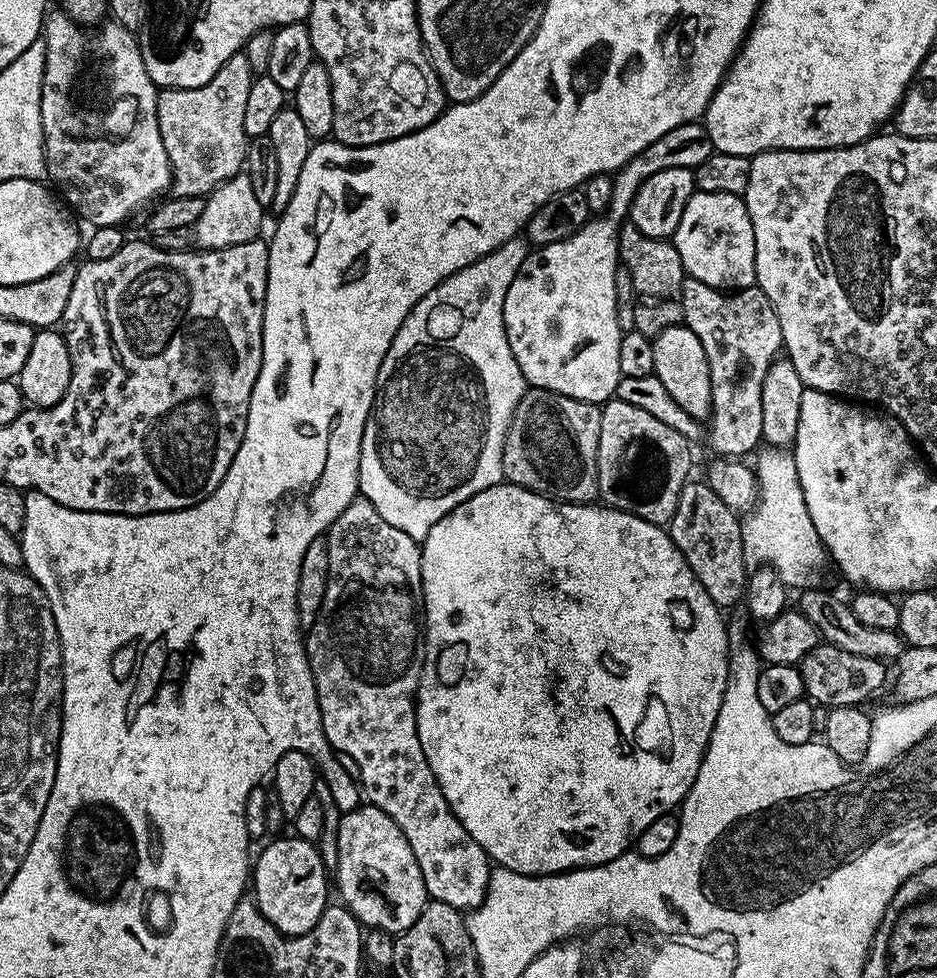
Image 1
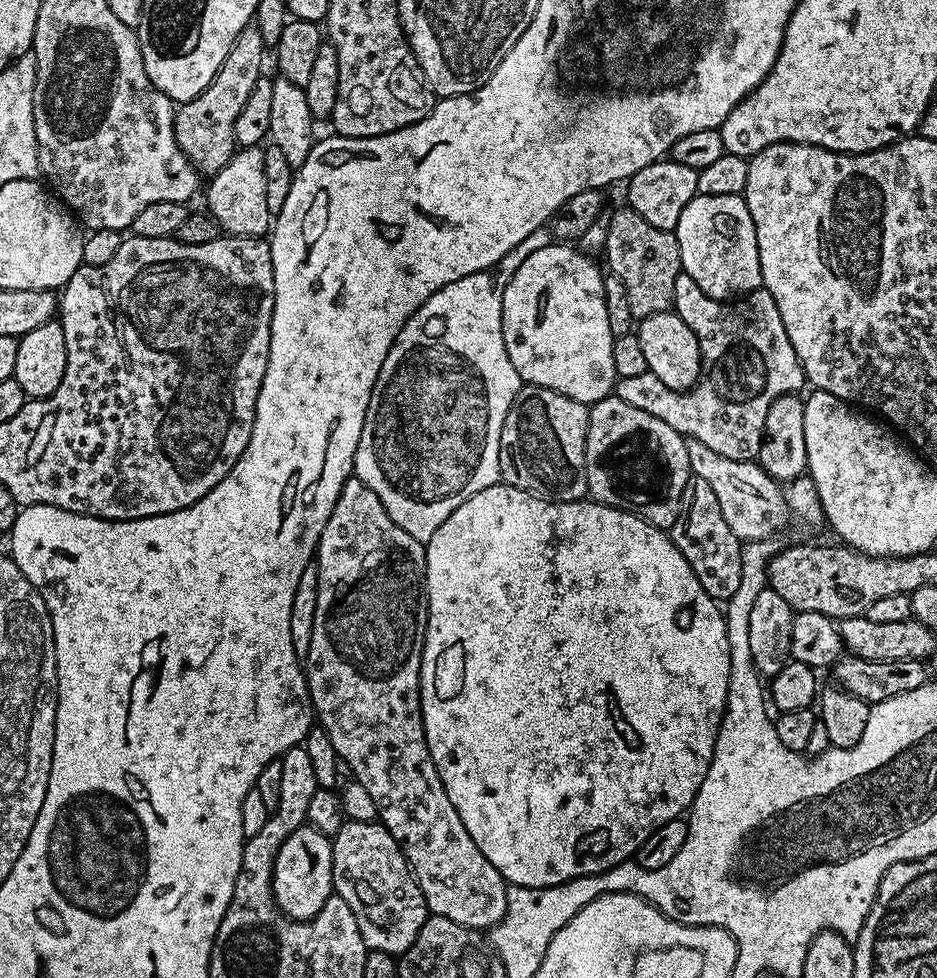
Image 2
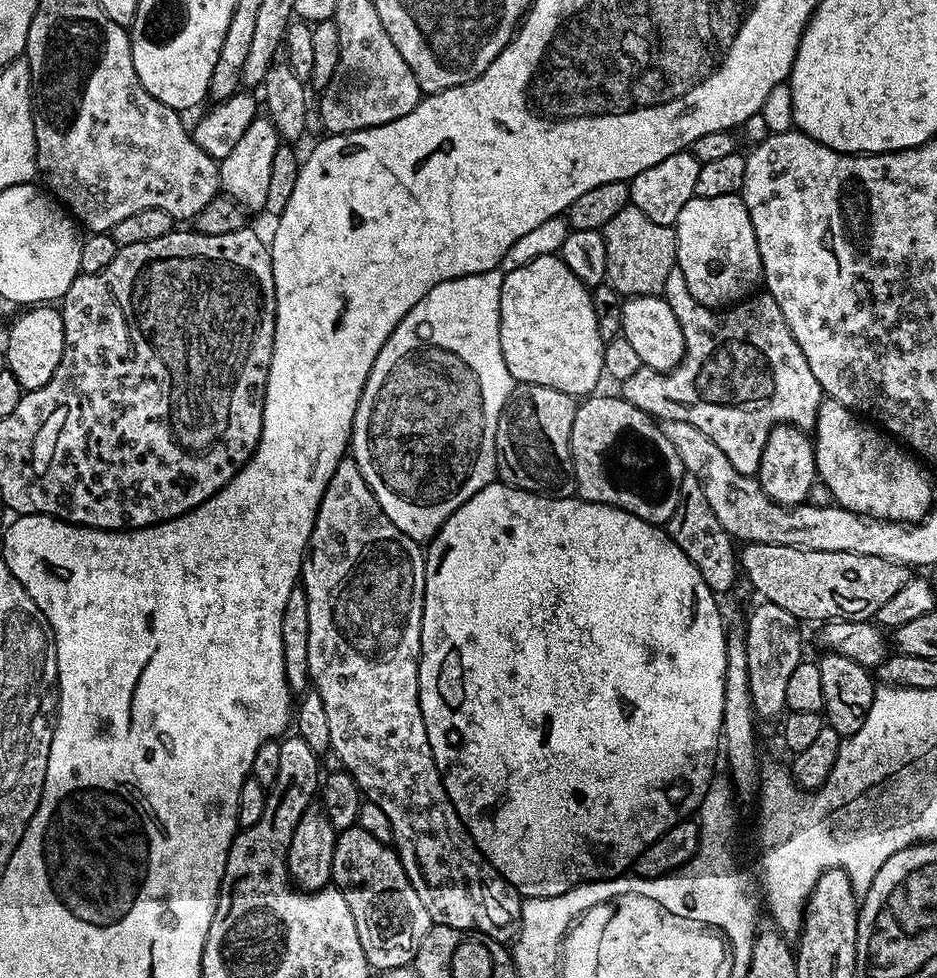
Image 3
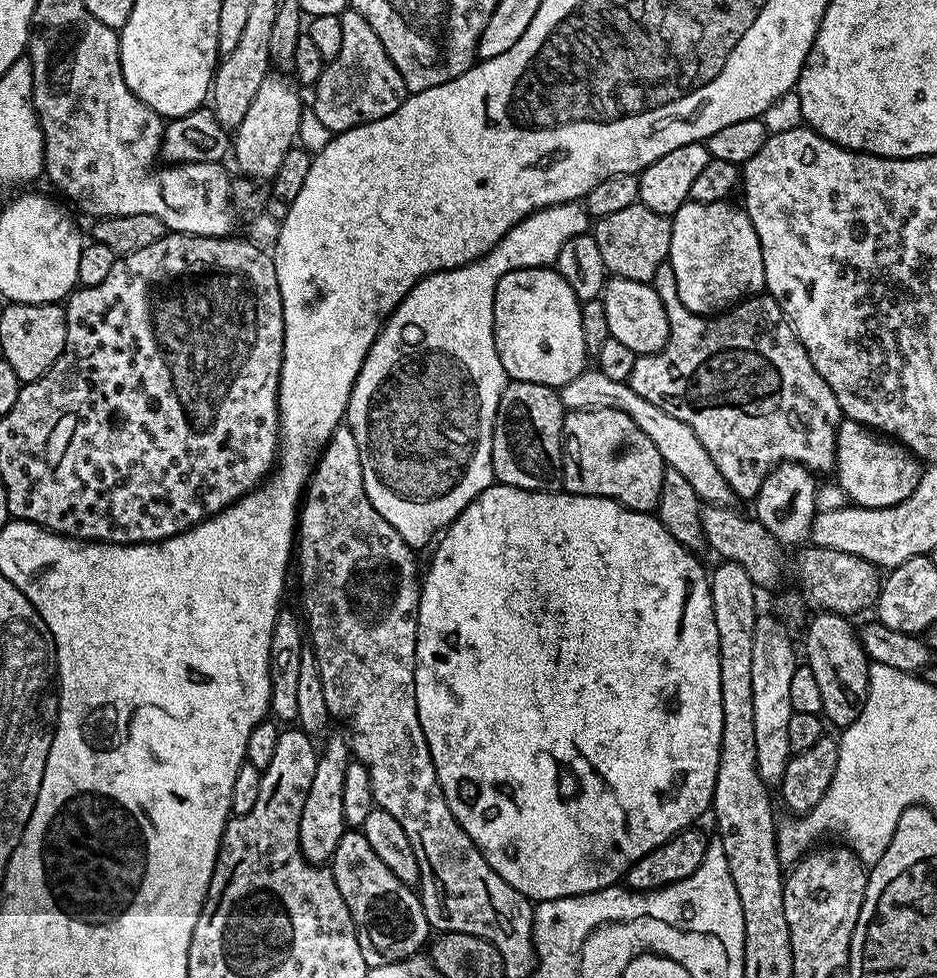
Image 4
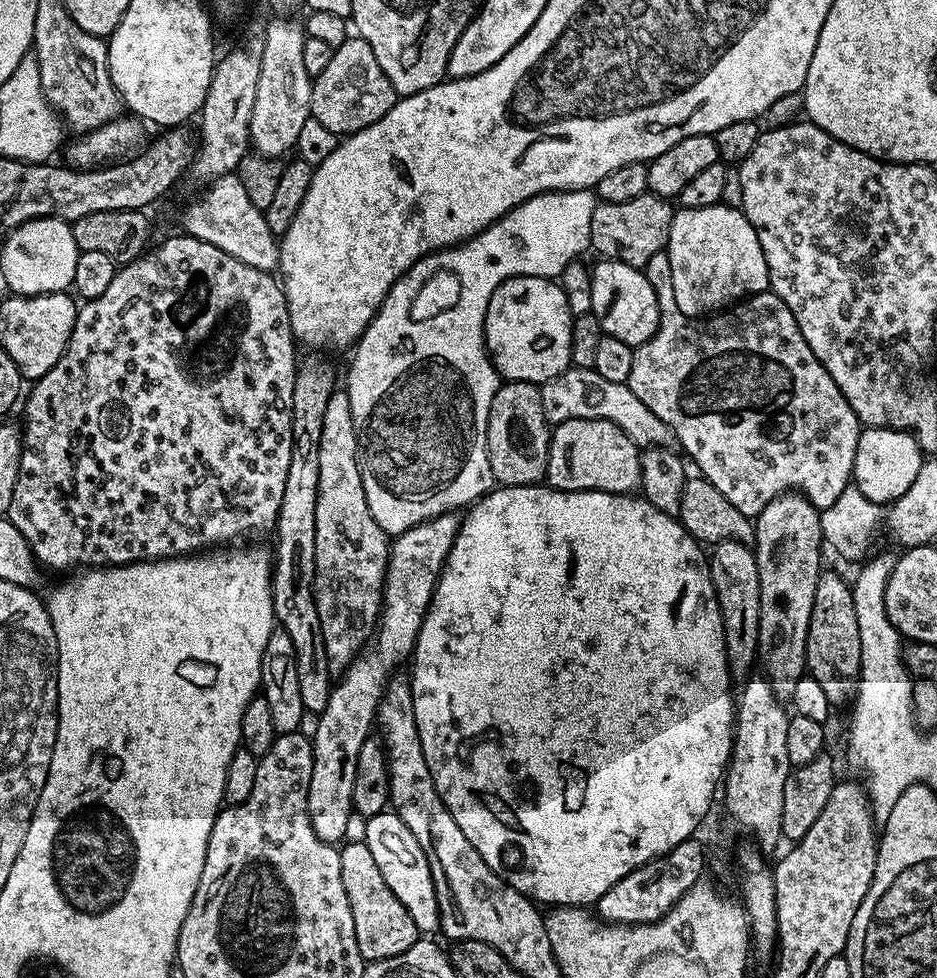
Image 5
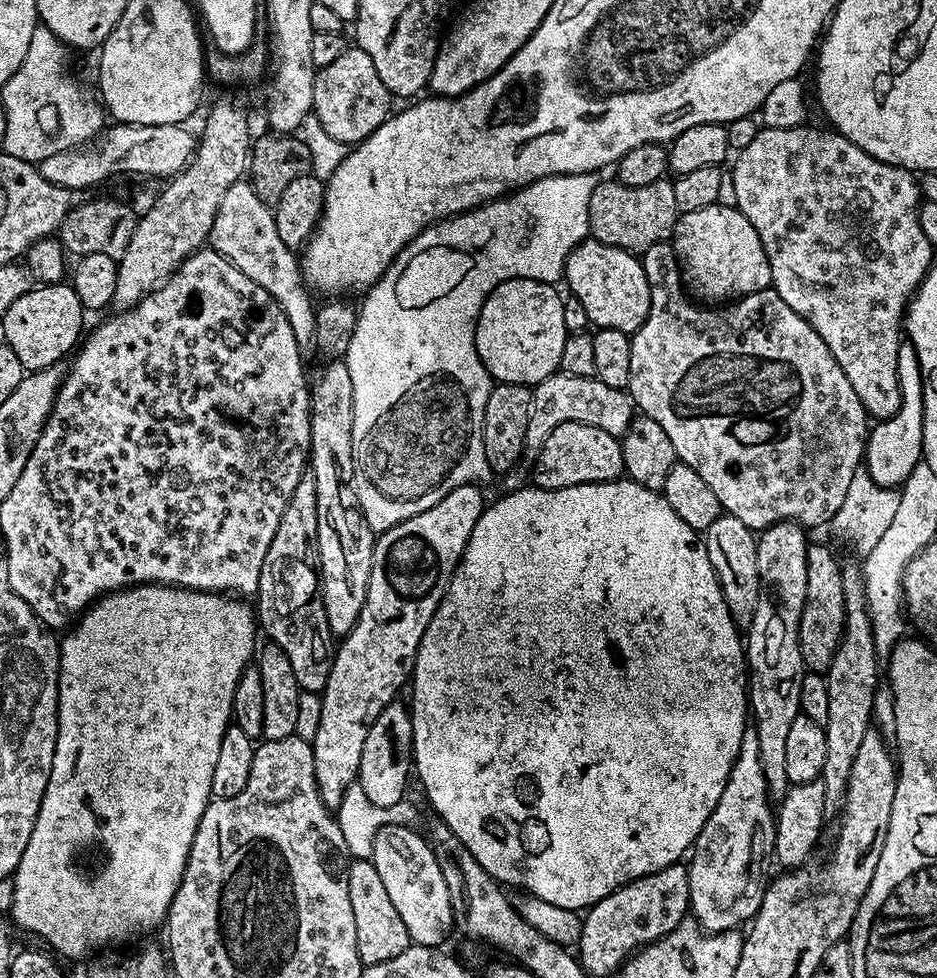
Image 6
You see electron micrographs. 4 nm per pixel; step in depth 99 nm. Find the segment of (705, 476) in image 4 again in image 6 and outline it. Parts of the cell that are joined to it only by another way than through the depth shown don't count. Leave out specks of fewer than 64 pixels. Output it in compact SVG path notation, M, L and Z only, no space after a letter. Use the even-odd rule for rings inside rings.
M557 371L532 388L530 418L526 424L524 446L529 453L539 452L550 430L562 426L562 422L582 422L586 426L598 426L606 430L606 434L623 438L632 424L633 415L632 397L625 389L606 386L606 382L597 380L595 376L578 378L574 374Z

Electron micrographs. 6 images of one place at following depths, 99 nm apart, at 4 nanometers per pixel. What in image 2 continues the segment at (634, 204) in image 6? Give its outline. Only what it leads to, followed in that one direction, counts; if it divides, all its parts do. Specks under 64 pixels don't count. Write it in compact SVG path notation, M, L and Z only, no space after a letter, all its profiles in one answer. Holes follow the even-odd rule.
M624 206L608 216L602 256L608 259L607 271L622 278L626 286L626 299L630 302L633 321L650 318L650 314L662 314L675 305L674 282L678 282L678 274L682 270L675 231L658 230L658 226L646 222L638 210Z

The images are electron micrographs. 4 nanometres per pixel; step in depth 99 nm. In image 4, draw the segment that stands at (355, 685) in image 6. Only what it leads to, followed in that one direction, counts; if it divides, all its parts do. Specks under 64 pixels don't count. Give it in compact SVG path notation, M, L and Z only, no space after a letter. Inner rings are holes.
M329 735L324 748L319 749L314 770L314 782L310 782L310 794L302 805L302 818L298 822L300 849L311 864L324 866L331 861L338 842L346 831L342 814L342 781L346 778L346 766L350 762L350 745L343 735Z

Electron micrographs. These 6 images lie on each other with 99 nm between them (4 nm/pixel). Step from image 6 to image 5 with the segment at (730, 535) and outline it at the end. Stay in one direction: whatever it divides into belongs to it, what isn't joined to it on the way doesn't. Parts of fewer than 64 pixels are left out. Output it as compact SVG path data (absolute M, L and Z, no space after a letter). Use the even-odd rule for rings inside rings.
M723 540L710 552L712 581L722 614L722 630L726 642L728 670L736 682L744 682L753 675L752 667L757 667L760 643L760 583L758 582L758 562L755 551L749 545L733 540Z

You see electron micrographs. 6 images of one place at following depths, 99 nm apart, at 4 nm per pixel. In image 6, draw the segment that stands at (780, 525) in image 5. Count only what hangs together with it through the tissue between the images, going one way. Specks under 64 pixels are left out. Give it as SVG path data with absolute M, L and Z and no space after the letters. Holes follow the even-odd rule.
M783 520L759 533L758 550L758 610L754 610L752 625L746 630L746 668L750 673L750 716L758 734L758 750L762 754L762 770L766 774L769 793L779 798L788 791L786 778L786 738L794 718L801 715L800 695L802 678L806 671L800 653L800 619L806 602L808 585L808 550L810 539L805 525L794 520Z

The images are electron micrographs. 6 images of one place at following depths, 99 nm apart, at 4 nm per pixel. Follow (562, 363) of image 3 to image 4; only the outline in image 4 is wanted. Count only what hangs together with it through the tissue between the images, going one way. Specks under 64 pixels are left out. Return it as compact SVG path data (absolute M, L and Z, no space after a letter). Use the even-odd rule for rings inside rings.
M552 266L519 268L496 283L494 342L509 381L538 382L559 389L586 370L590 353L582 338L582 301Z

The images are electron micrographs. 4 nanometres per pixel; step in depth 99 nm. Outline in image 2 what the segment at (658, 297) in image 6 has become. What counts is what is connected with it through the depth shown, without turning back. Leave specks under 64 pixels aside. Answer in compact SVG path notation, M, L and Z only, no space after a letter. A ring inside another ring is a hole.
M682 270L678 282L674 282L674 298L674 311L698 338L699 382L687 392L678 392L646 371L637 377L617 379L614 395L622 402L630 402L630 406L638 406L638 410L646 410L646 414L654 414L654 418L661 419L681 436L702 442L726 458L755 461L764 437L766 410L778 397L799 393L799 388L806 384L794 346L786 338L782 314L778 314L774 298L762 286L749 292L746 302L725 302L702 294L698 282Z

